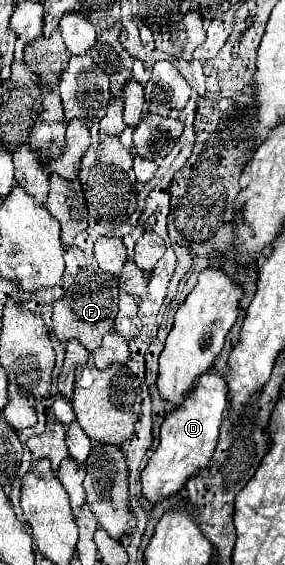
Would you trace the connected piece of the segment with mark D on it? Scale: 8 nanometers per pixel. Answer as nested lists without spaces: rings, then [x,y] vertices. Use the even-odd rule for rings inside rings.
[[[213,369],[207,375],[201,375],[195,393],[191,393],[183,405],[173,409],[163,425],[161,425],[161,443],[151,455],[147,467],[141,471],[141,493],[151,503],[161,503],[183,489],[187,479],[199,471],[203,471],[217,445],[219,427],[223,419],[223,411],[227,405],[227,385],[225,379],[215,375]]]

